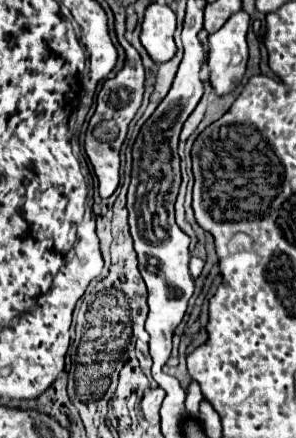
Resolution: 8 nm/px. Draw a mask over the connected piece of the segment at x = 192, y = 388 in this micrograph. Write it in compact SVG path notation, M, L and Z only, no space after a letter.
M191 381L189 387L187 387L187 397L185 397L185 407L187 407L187 413L195 419L199 419L199 403L201 403L203 395L201 395L201 387Z

